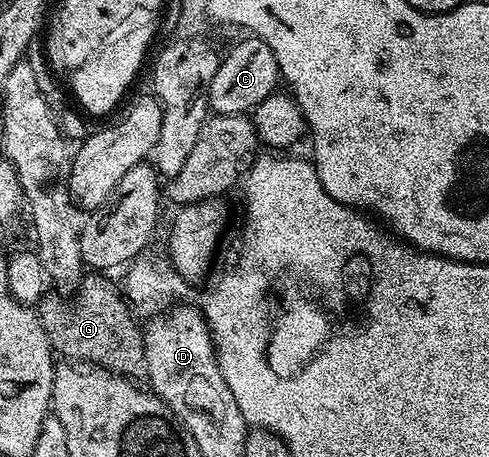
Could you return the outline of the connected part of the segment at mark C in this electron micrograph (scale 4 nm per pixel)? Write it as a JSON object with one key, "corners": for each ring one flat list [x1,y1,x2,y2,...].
{"corners":[[247,36,228,54,224,53,219,60,219,67,207,89,207,105,211,114,247,114,261,105,269,95,276,93,280,85,281,75,277,56,273,56,273,48,260,38]]}

